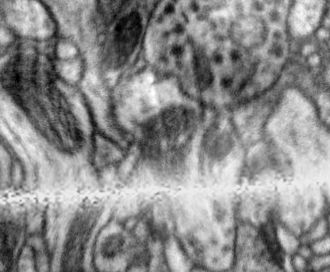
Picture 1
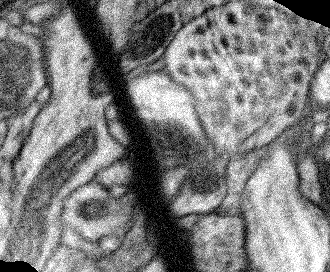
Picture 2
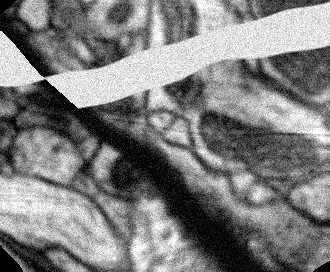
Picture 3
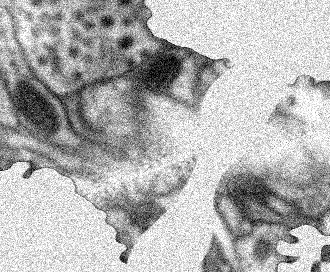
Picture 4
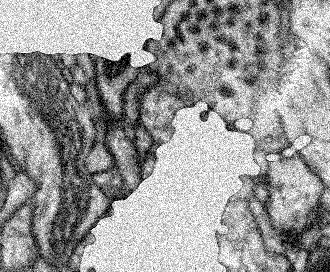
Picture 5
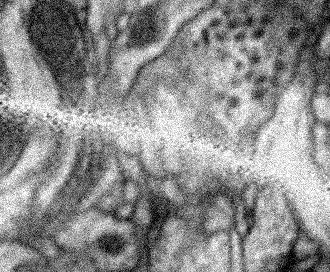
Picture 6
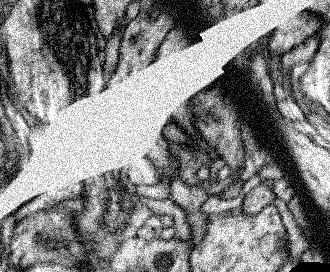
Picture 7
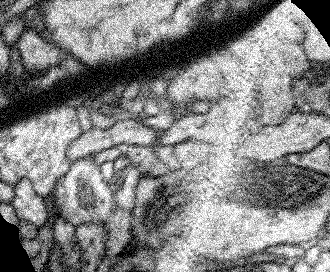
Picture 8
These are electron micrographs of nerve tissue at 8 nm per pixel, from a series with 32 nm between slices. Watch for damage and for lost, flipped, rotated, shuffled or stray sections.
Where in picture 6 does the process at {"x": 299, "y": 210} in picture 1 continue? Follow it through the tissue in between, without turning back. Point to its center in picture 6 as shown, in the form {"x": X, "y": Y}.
{"x": 268, "y": 250}

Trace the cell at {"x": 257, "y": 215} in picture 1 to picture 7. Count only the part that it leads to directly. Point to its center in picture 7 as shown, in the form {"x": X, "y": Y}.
{"x": 259, "y": 197}

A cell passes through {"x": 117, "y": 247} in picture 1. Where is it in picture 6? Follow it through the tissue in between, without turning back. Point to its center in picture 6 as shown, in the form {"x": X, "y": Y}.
{"x": 119, "y": 250}

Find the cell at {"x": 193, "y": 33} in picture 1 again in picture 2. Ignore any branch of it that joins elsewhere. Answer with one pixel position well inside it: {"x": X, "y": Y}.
{"x": 214, "y": 59}

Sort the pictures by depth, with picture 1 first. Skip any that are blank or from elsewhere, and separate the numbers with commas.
1, 2, 3, 4, 5, 6, 7, 8

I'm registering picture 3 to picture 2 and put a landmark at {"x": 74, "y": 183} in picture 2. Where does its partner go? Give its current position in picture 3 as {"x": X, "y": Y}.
{"x": 156, "y": 15}

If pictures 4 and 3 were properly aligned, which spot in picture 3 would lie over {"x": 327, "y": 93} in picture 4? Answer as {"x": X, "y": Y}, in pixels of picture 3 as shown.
{"x": 16, "y": 147}

